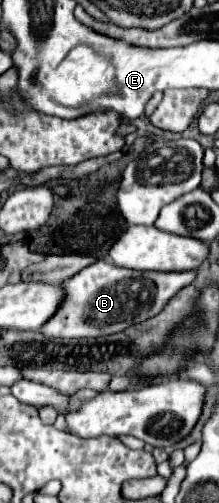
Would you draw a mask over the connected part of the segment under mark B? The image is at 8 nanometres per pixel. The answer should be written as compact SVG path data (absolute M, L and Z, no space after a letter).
M98 260L60 284L64 286L64 302L60 302L60 310L40 332L48 338L90 338L122 332L136 322L156 316L168 298L194 278L196 272L138 272Z

